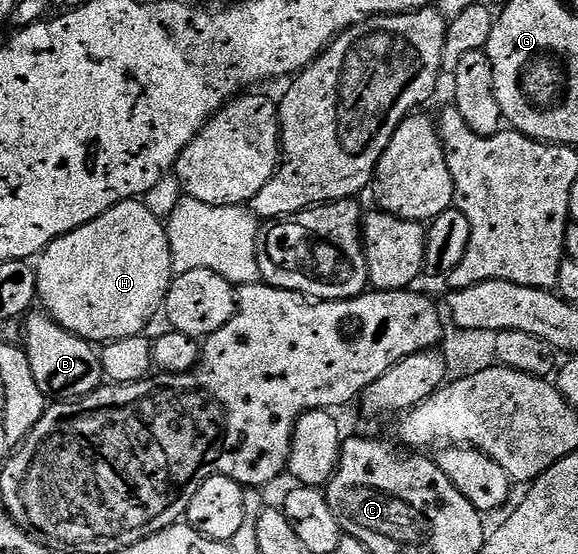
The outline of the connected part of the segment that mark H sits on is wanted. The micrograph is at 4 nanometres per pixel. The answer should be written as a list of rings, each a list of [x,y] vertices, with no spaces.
[[[140,199],[124,200],[99,218],[51,242],[41,253],[35,267],[40,307],[59,326],[94,346],[142,335],[146,331],[145,327],[152,322],[153,315],[162,311],[175,275],[166,225],[155,218],[155,214],[151,214],[151,210],[147,210]]]

